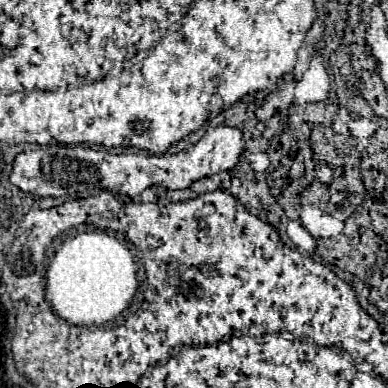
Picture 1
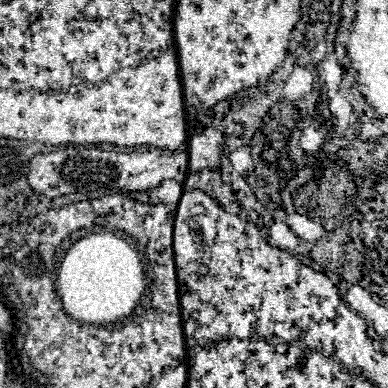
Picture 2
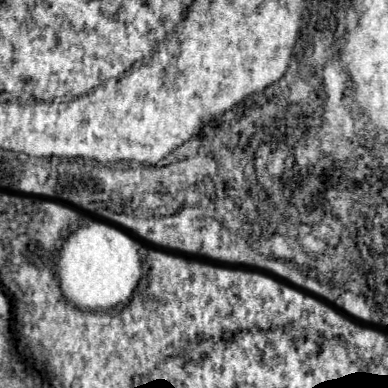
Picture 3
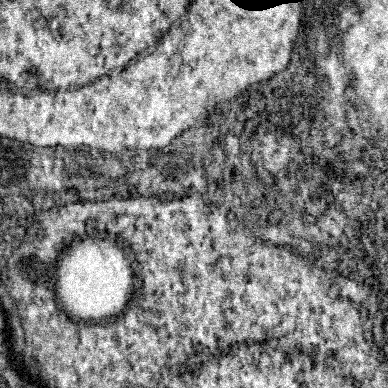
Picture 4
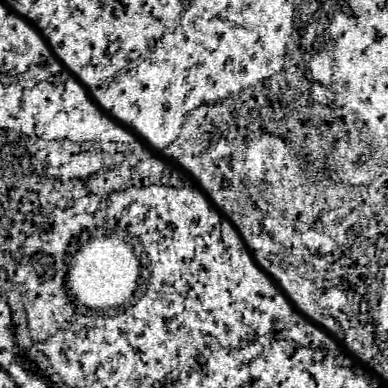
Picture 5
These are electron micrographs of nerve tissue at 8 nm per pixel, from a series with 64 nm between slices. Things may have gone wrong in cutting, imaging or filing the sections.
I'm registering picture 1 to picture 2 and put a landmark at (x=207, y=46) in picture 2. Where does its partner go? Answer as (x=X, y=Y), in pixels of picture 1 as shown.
(x=220, y=45)

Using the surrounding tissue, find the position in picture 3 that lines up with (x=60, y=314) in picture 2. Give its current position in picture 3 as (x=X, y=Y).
(x=56, y=300)

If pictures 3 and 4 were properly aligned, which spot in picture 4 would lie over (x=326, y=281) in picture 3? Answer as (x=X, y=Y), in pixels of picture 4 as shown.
(x=331, y=270)

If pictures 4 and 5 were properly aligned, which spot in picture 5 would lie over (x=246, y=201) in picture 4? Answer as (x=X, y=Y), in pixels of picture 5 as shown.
(x=238, y=209)

